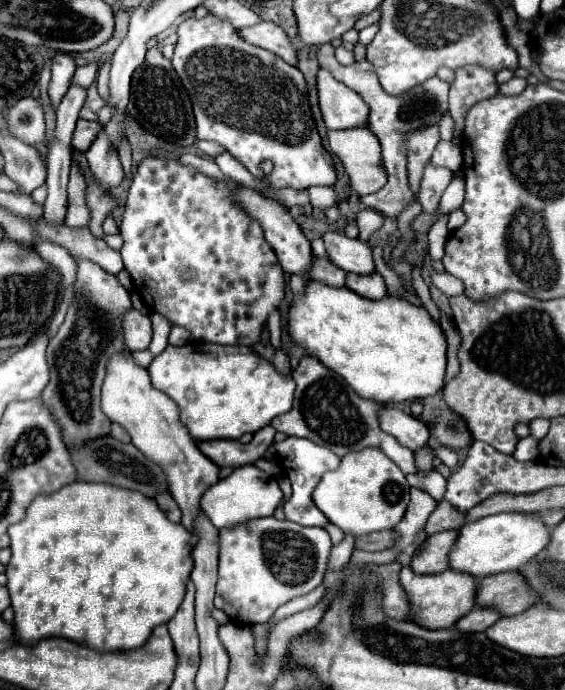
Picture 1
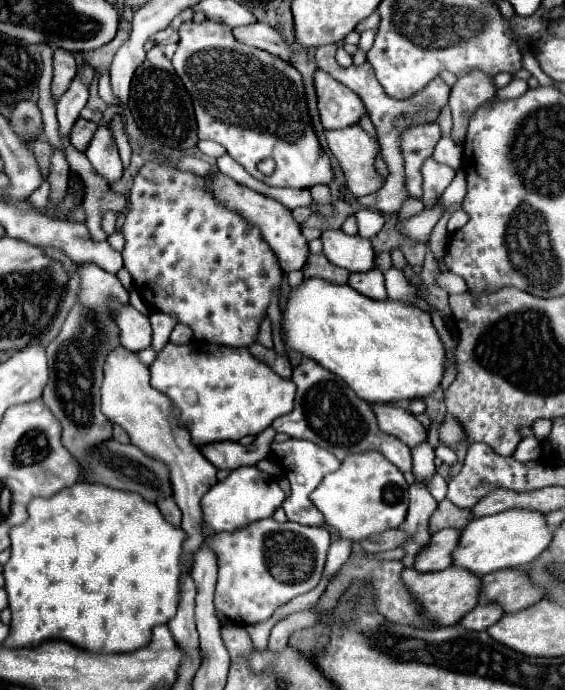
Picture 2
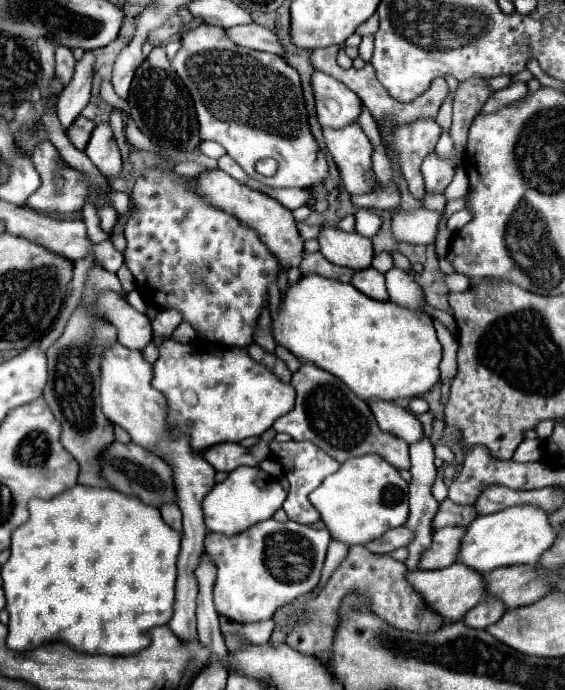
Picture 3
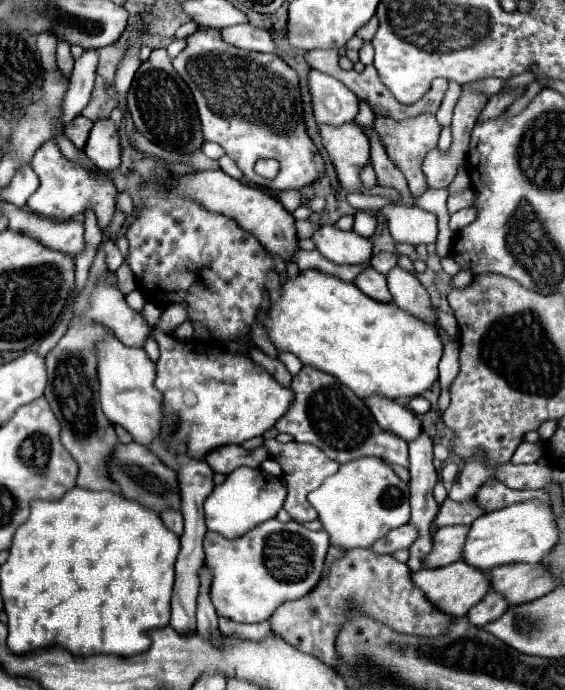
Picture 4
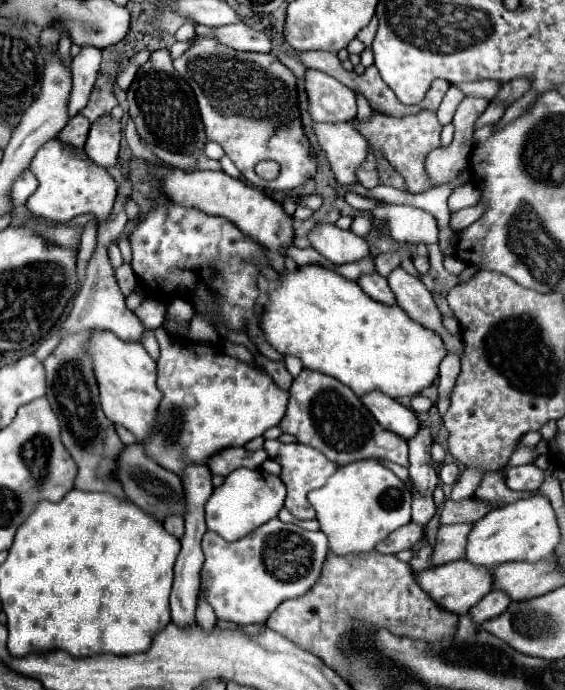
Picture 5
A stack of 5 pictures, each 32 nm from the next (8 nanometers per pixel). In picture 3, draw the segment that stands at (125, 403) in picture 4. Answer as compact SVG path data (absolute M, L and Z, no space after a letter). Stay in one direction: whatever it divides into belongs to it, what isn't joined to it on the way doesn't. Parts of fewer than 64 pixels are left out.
M114 344L104 352L102 360L102 412L112 422L122 426L134 444L144 446L144 450L158 454L166 464L172 468L172 478L176 486L176 504L182 510L182 552L178 558L178 584L176 584L176 604L174 604L174 616L168 622L170 630L178 636L180 642L196 642L196 594L198 584L194 580L194 568L198 564L198 556L204 550L204 538L206 538L206 524L202 518L202 498L212 490L216 484L214 474L216 470L204 460L202 454L192 452L192 446L188 444L188 436L178 436L172 440L172 434L168 432L168 402L164 400L164 394L150 386L152 380L152 364L148 364L142 358L142 352L128 350L122 344Z

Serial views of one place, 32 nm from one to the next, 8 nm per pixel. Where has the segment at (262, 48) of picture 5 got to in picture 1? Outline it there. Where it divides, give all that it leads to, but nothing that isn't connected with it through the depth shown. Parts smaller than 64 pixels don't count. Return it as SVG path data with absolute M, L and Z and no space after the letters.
M262 22L262 24L250 26L250 28L242 28L242 30L238 30L238 34L246 42L260 46L260 48L266 48L272 54L286 60L288 64L298 66L298 50L290 42L290 38L288 38L288 34L284 32L282 26L272 24L272 22Z

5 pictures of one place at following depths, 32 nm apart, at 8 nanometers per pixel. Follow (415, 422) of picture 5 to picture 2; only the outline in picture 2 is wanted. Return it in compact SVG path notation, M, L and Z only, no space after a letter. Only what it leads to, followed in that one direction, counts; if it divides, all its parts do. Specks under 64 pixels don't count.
M374 404L374 412L380 424L380 430L386 434L396 436L406 446L414 448L416 444L422 444L428 438L426 428L422 422L416 420L416 416L408 414L402 408L394 408L388 404Z

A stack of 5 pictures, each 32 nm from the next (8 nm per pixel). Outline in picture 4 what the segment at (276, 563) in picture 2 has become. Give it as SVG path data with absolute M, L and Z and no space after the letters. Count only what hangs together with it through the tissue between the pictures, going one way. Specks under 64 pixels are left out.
M274 518L236 540L208 532L204 552L208 566L214 570L210 594L218 616L234 622L264 622L280 604L306 596L322 576L328 546L330 540L324 530L314 532L298 522L284 524Z

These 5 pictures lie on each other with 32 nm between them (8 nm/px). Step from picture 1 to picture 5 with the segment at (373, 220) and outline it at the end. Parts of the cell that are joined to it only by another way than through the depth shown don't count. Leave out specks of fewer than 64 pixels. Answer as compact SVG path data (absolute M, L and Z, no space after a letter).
M358 214L358 216L354 218L352 226L350 226L350 230L352 230L354 234L358 234L358 236L370 234L372 228L374 228L374 222L372 222L372 216L368 216L368 214Z

